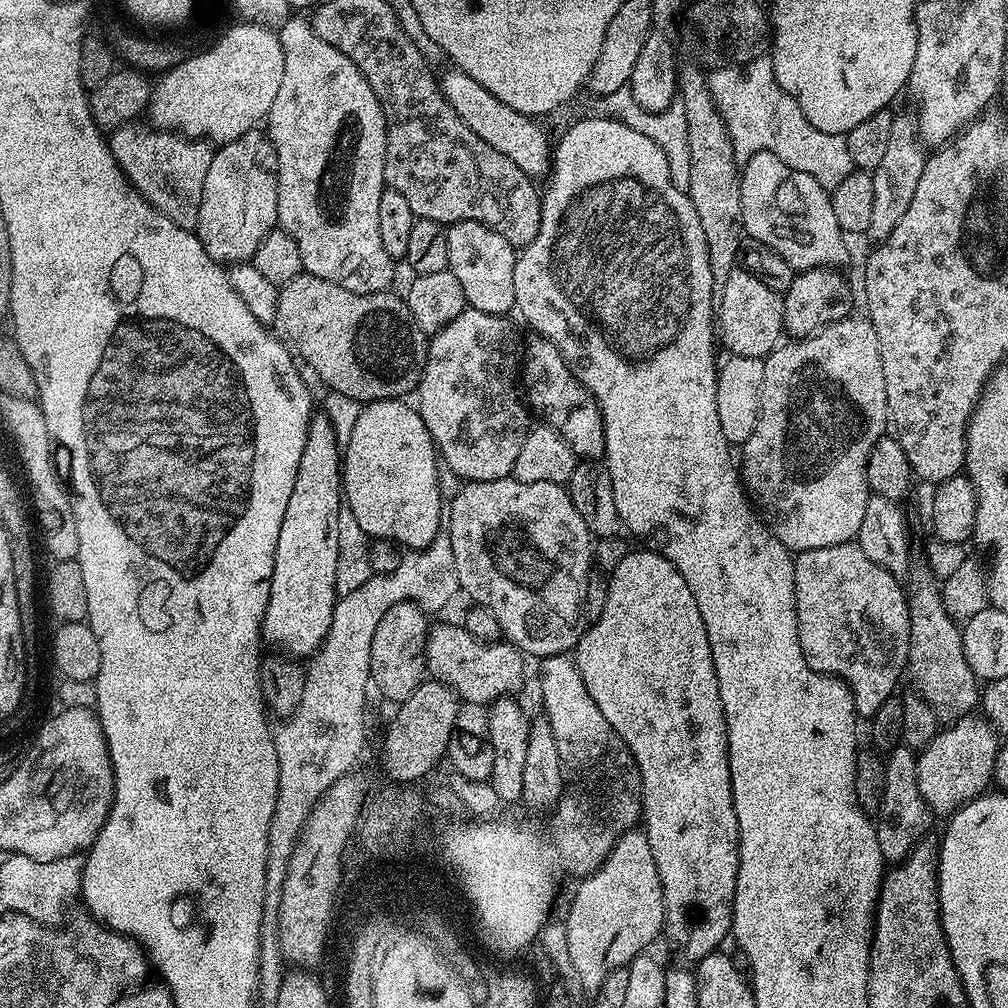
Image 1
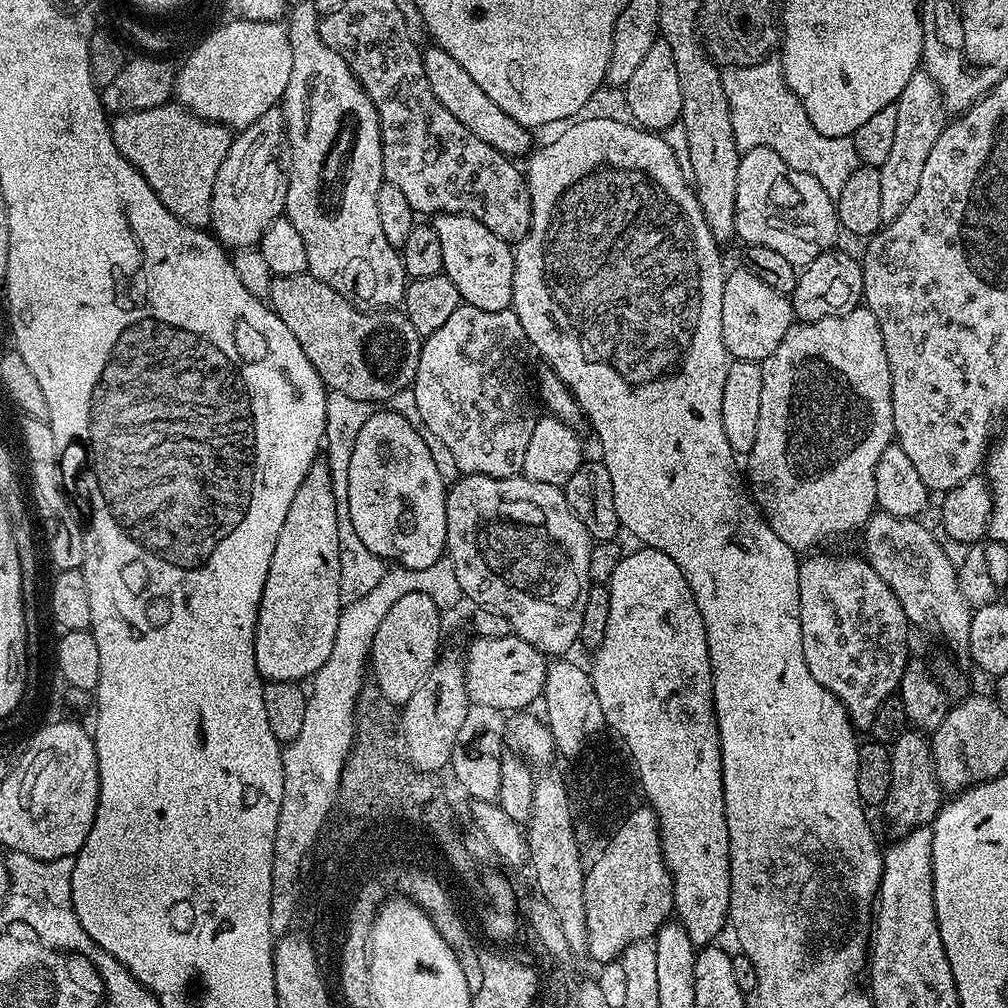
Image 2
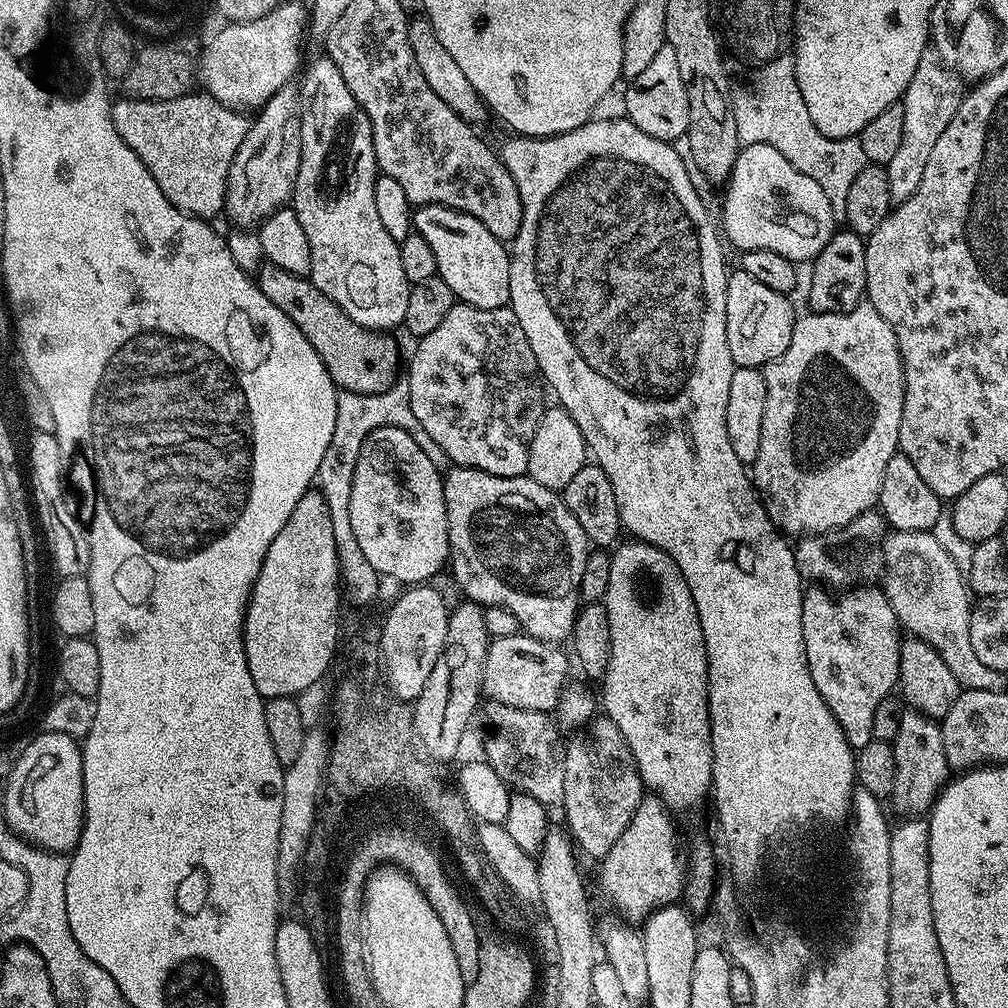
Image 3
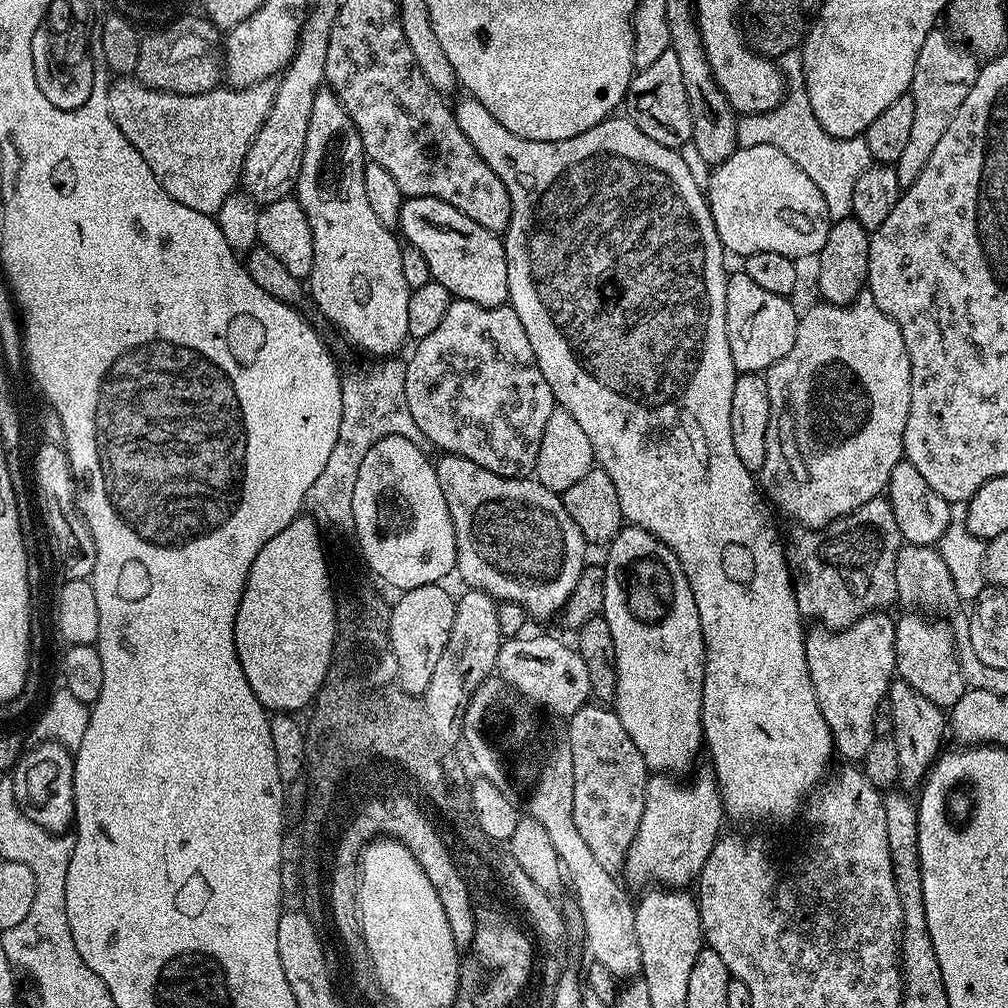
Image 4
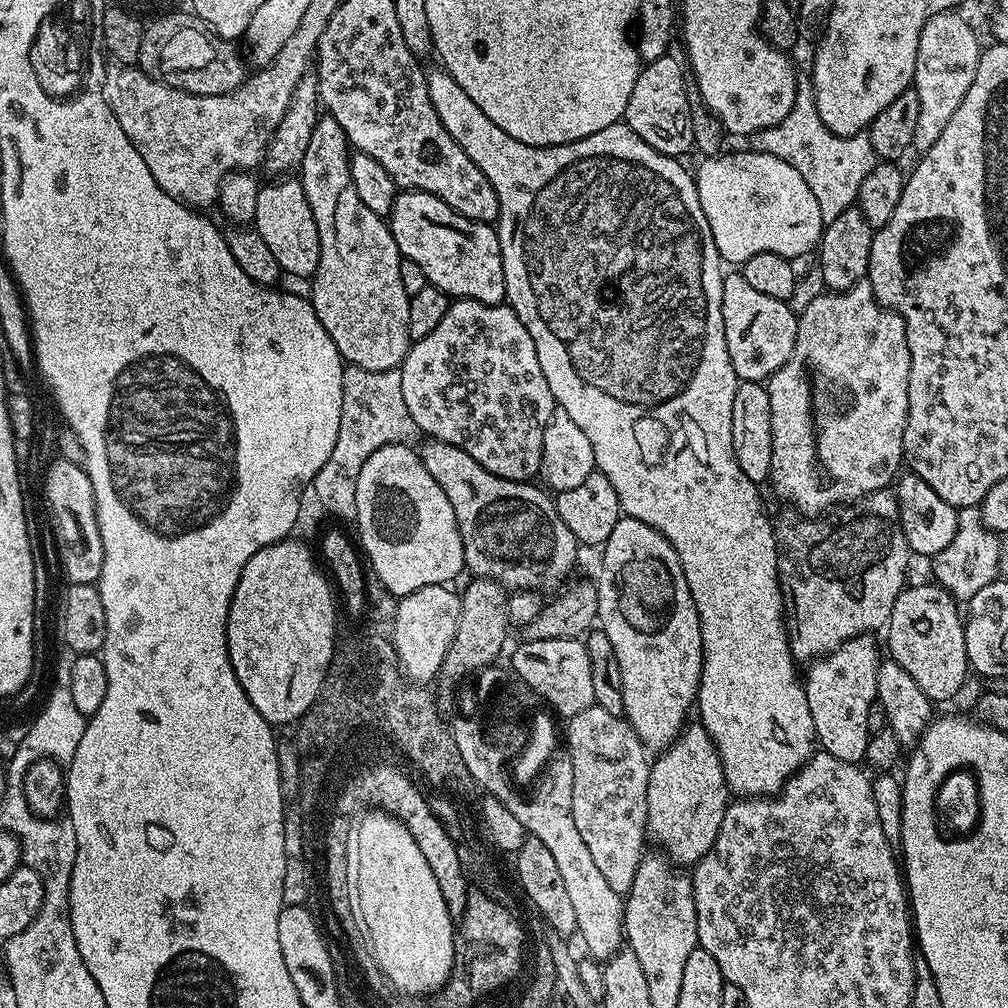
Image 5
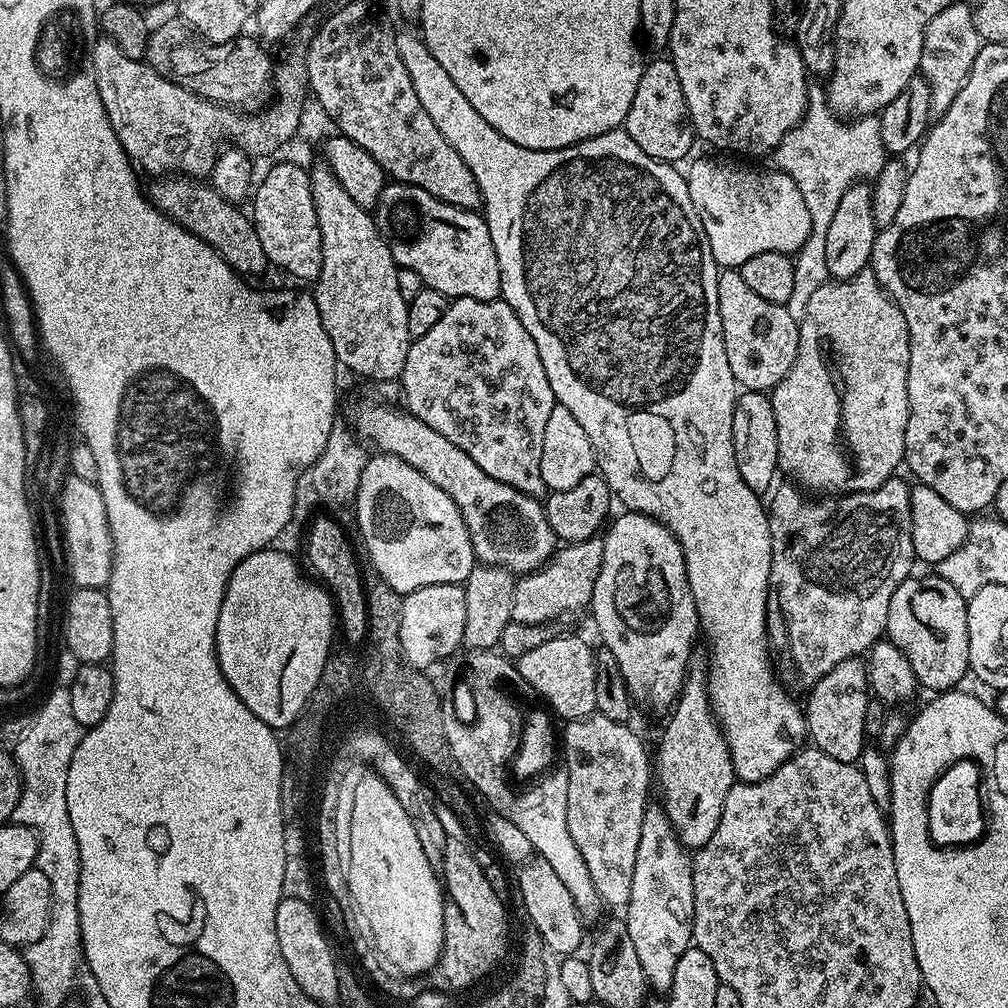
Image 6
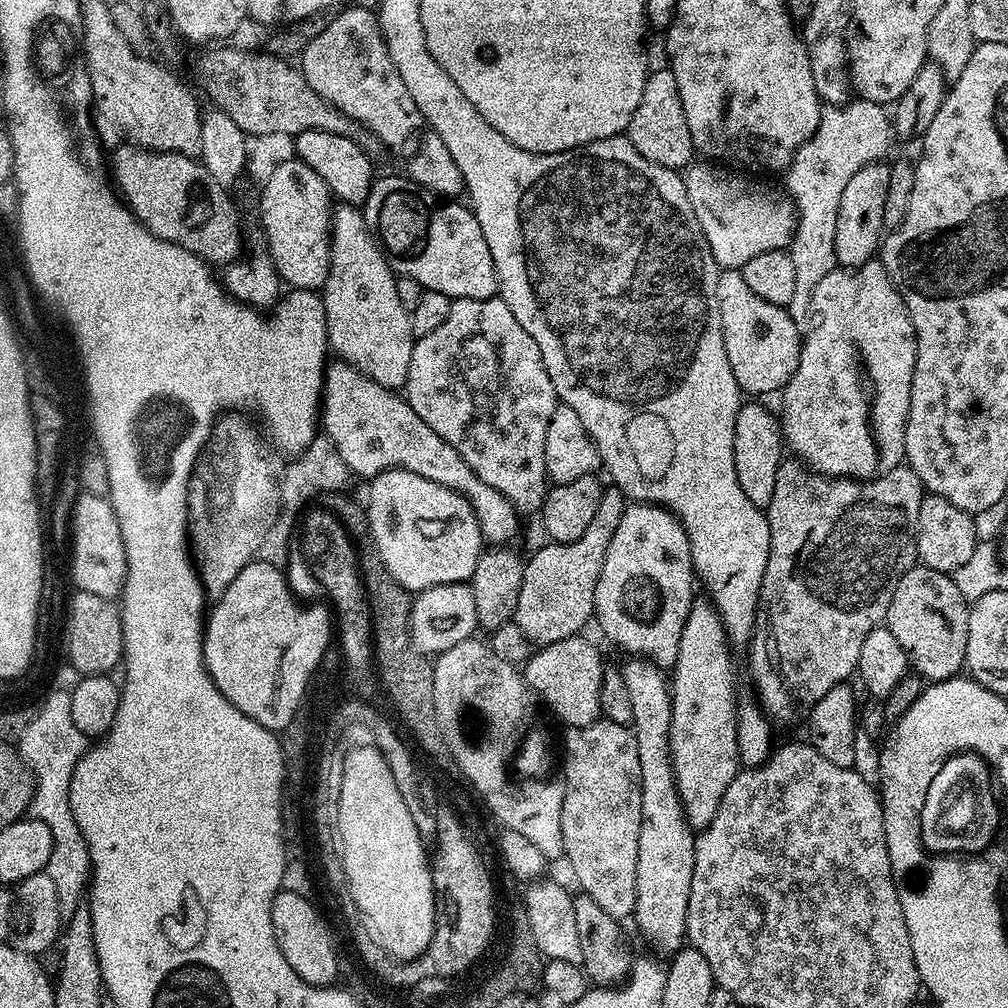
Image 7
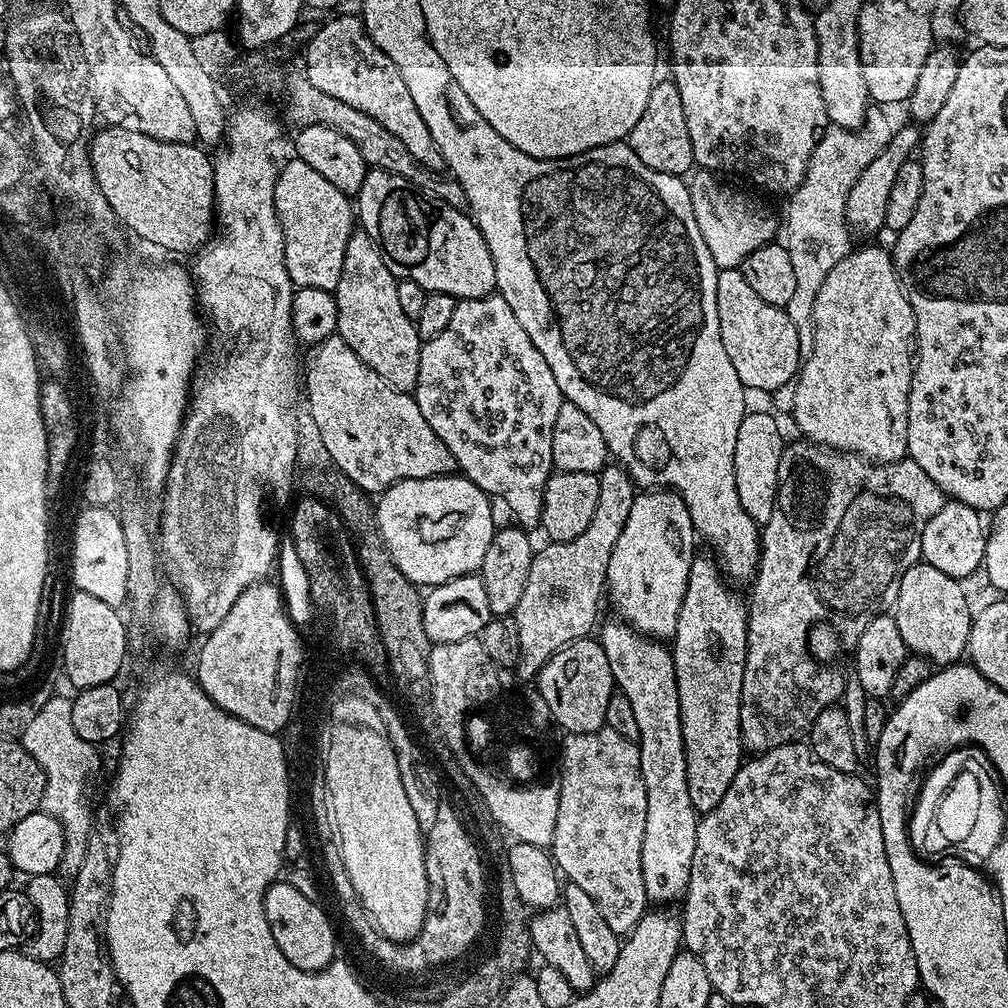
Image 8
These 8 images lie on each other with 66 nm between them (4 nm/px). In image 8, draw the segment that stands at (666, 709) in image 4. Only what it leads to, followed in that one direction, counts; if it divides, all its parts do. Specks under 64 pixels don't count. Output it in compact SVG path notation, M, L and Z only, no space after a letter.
M644 490L636 495L626 526L622 526L618 542L614 542L614 554L610 554L606 585L607 599L612 599L623 623L653 640L668 642L675 637L690 566L698 555L696 543L698 537L690 510L686 510L686 502L678 493Z

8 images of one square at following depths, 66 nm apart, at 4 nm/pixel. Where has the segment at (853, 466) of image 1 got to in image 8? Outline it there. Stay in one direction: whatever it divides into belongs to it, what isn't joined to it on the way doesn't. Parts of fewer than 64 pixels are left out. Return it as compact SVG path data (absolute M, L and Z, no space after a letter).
M887 247L885 248L860 248L849 251L847 256L826 274L826 282L822 282L822 290L818 290L818 298L814 298L814 310L812 311L812 349L807 349L806 359L795 381L796 393L794 394L794 406L791 419L796 419L796 428L803 439L813 443L822 444L825 448L842 452L855 452L878 464L892 464L896 460L903 460L908 456L908 395L912 385L914 371L914 353L916 350L916 319L914 310L908 301L908 295L900 284L896 273L895 259Z

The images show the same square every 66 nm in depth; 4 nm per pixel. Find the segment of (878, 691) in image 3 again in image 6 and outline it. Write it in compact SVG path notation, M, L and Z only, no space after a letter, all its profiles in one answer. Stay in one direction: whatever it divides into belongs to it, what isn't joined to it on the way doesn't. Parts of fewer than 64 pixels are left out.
M853 658L846 662L838 662L838 666L834 666L834 670L830 670L830 674L826 674L818 683L811 685L809 692L812 693L808 696L808 708L806 704L807 739L818 750L830 754L830 758L838 758L838 762L856 764L862 750L866 747L864 727L866 726L866 706L870 699L870 685L865 661Z

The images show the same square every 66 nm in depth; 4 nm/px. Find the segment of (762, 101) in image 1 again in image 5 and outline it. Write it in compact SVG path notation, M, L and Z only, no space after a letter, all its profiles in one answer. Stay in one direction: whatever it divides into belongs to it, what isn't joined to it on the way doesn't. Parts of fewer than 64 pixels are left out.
M808 66L796 68L796 101L790 114L786 114L782 122L747 137L746 144L753 152L774 154L774 158L790 162L790 166L794 166L798 174L802 174L806 186L810 186L810 191L818 202L818 210L822 212L822 218L826 222L838 218L842 210L855 205L856 195L866 174L870 174L872 167L878 163L874 146L870 144L870 138L866 134L839 136L830 131L826 122L822 122L814 99L812 70Z

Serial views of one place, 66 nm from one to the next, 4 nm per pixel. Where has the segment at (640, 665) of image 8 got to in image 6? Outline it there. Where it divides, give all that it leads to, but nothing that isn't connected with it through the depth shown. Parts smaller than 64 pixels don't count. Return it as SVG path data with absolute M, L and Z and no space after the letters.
M649 803L644 810L642 818L642 838L638 838L638 854L634 854L634 882L630 882L630 898L626 905L626 923L628 925L628 933L630 939L634 941L634 951L638 954L638 962L642 962L642 970L644 977L648 979L648 987L653 993L660 992L666 994L670 990L670 986L674 982L674 969L678 967L678 958L682 958L682 954L686 954L686 950L693 943L692 939L692 919L694 918L694 882L692 881L692 861L689 849L684 847L680 841L680 836L674 830L674 826L670 822L670 818L665 814L663 807L659 803Z

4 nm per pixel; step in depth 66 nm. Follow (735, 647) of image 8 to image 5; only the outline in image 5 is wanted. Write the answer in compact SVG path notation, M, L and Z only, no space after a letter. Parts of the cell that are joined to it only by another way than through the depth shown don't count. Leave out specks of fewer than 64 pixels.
M699 722L689 723L683 730L680 731L680 737L669 746L659 753L660 756L651 761L648 770L648 781L646 782L646 810L648 811L648 832L661 844L663 855L667 856L673 864L677 866L694 866L705 854L710 850L710 846L714 846L714 838L718 838L718 829L722 827L722 818L726 814L730 803L730 789L726 782L726 774L722 770L722 758L718 758L718 750L714 746L712 739L708 737L708 732L705 730L704 725Z

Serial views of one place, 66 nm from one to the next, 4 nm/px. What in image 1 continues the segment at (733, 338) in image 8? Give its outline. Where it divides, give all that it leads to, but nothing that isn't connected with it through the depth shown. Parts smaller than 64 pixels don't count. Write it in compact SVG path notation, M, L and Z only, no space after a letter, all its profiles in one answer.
M734 270L718 288L718 340L734 356L763 358L781 343L784 331L784 298L758 282L754 274Z

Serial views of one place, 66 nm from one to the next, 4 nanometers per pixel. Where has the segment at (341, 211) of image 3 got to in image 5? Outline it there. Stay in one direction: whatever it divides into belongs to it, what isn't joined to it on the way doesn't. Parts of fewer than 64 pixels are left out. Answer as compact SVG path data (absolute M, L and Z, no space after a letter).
M327 114L317 119L310 134L310 146L306 146L304 161L298 169L298 179L304 185L310 210L314 214L314 226L318 226L320 261L316 275L311 277L312 296L310 311L316 320L322 322L324 335L338 346L340 357L348 364L370 371L390 371L399 369L408 353L408 295L402 290L401 255L387 223L366 207L366 202L358 198L354 190L354 180L350 174L350 145L342 126Z

